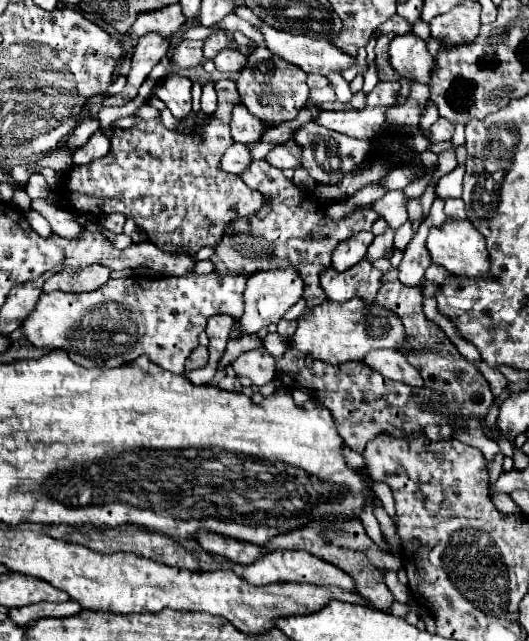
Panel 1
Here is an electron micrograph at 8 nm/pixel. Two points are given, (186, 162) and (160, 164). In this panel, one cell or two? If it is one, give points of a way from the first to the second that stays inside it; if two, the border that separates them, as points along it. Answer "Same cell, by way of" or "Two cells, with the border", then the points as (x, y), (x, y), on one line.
Same cell, by way of (175, 169)

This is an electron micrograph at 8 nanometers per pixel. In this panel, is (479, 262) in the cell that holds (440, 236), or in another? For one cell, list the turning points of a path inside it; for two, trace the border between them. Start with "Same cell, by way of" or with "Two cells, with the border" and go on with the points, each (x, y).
Same cell, by way of (460, 248)

